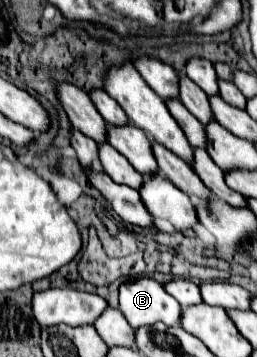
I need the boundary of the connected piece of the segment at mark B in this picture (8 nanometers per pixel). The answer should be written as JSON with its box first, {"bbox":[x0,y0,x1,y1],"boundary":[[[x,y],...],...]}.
{"bbox":[120,278,182,330],"boundary":[[[136,278],[120,286],[120,310],[134,330],[164,322],[176,326],[182,316],[180,304],[154,278]]]}

